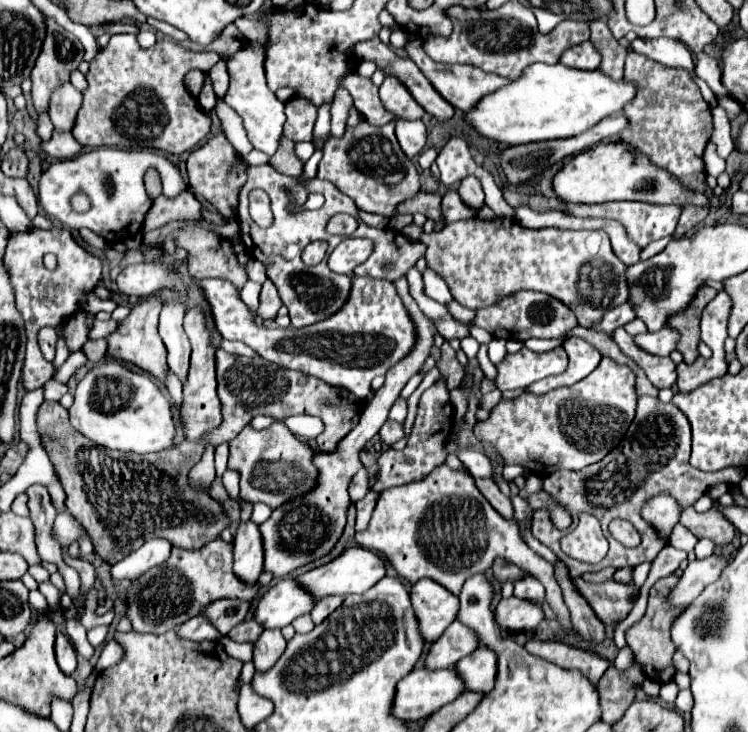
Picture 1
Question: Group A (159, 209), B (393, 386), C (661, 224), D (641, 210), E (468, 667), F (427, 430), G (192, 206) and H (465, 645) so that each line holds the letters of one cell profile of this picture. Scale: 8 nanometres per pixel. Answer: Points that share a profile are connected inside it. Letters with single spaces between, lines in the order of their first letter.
A G
B
C D
E
F
H

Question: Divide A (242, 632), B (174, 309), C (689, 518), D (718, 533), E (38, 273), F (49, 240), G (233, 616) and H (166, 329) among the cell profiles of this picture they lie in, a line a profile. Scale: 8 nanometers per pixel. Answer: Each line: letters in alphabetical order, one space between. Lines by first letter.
A
B H
C D
E F
G

